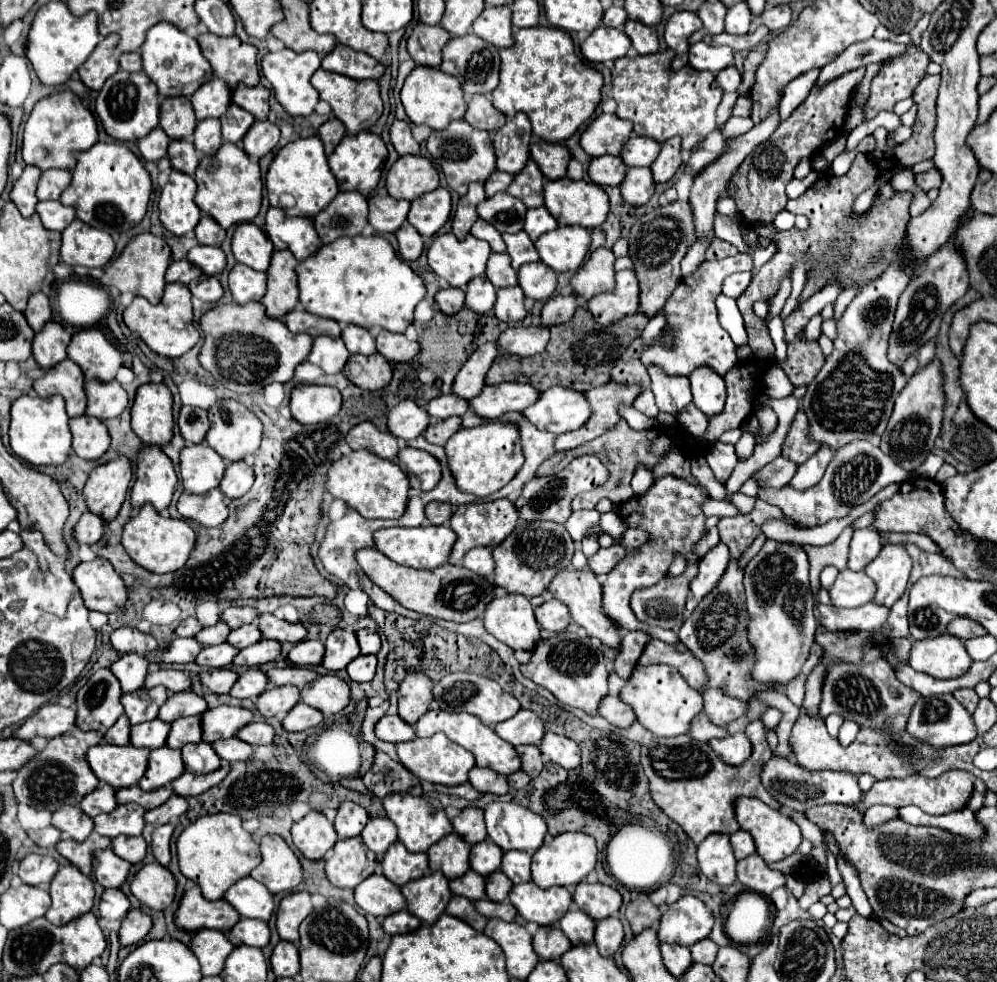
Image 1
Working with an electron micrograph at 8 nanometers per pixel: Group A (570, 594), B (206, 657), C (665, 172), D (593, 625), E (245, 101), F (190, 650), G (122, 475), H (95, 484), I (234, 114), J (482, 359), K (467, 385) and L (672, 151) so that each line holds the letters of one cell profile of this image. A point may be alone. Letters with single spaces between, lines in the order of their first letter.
A D
B
C L
E
F
G H
I
J K

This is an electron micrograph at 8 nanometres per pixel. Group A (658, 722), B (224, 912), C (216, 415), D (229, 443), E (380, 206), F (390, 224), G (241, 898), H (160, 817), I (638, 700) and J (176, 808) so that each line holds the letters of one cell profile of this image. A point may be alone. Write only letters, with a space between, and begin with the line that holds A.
A I
B
C D
E F
G
H J

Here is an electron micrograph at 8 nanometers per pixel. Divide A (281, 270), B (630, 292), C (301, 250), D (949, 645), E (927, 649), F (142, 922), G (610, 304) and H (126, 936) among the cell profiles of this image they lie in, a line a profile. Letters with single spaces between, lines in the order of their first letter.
A
B G
C
D E
F H

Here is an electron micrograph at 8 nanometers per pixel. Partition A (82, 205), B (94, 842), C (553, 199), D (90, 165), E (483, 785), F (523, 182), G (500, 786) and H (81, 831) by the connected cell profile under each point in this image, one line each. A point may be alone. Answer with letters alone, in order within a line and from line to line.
A D
B
C
E G
F
H

